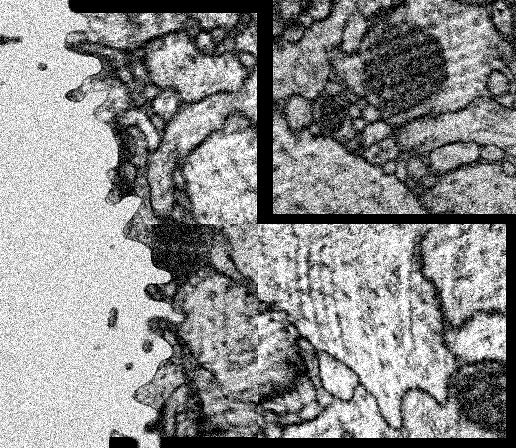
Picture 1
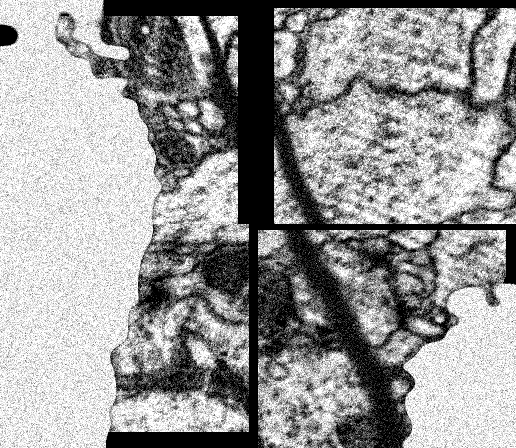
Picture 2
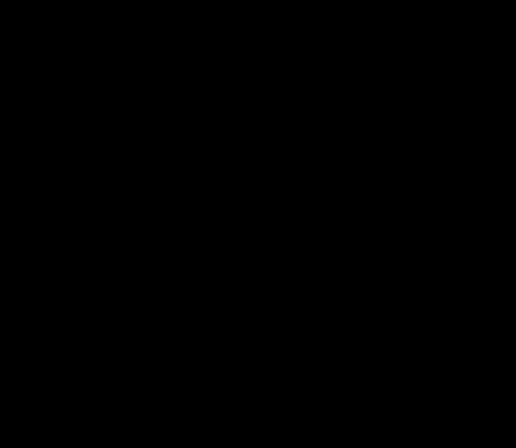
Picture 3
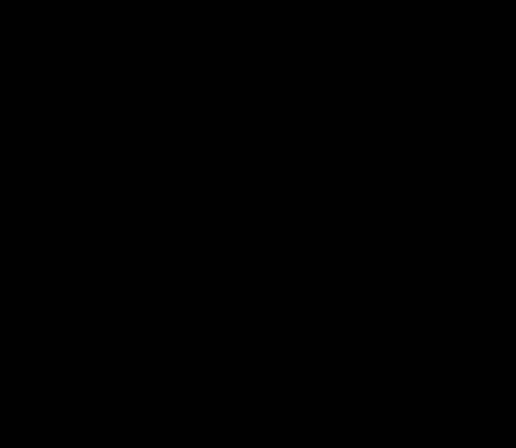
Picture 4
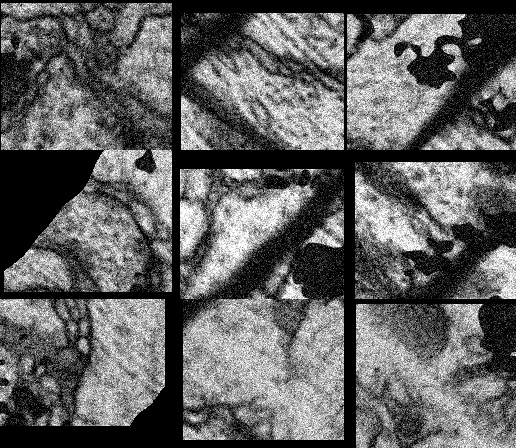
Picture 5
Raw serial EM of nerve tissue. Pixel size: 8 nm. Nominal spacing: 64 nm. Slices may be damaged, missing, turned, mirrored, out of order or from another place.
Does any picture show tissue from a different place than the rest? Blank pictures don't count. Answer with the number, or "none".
none

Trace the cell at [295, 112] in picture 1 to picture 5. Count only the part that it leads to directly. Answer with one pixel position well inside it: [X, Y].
[386, 445]

